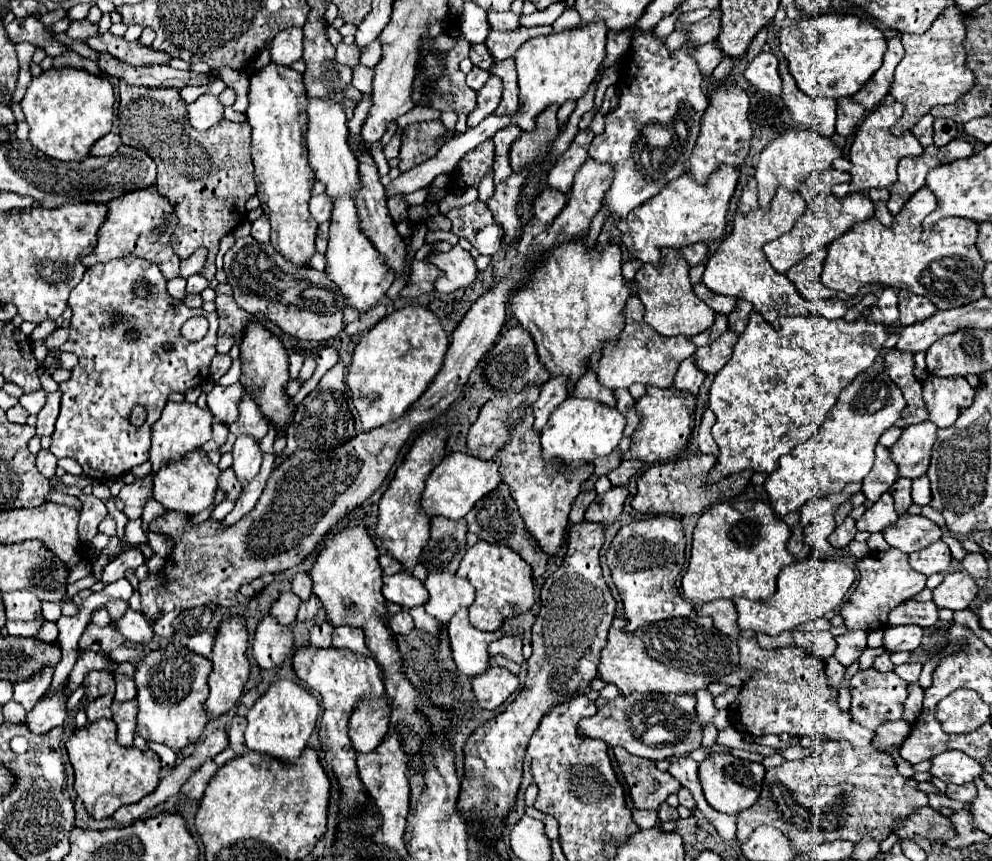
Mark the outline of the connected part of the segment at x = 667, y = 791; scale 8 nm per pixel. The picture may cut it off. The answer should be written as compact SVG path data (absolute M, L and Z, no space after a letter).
M622 746L614 748L614 756L626 776L636 808L658 810L670 794L676 794L682 788L670 772L660 772L654 760L632 756Z

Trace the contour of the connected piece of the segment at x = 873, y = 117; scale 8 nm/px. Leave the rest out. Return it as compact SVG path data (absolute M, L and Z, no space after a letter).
M878 106L874 108L864 122L860 124L854 144L850 148L850 162L852 162L852 190L858 192L868 192L872 188L888 188L896 182L898 174L896 174L896 166L900 162L900 158L904 156L920 156L922 154L922 144L914 138L912 132L904 132L900 136L894 136L890 132L890 128L896 124L896 116L894 116L894 108L892 106Z

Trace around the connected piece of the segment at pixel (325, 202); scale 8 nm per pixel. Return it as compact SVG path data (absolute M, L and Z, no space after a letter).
M326 194L310 198L310 214L318 224L328 222L330 220L330 212L332 212L332 200Z

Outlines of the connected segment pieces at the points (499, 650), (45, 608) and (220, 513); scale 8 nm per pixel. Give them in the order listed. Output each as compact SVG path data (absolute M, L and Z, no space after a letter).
M502 636L502 638L494 640L490 644L490 650L488 652L492 656L504 654L506 658L510 658L516 664L522 664L524 662L524 656L522 656L522 640L516 638L516 636Z
M42 602L42 616L46 620L56 622L62 614L60 614L60 604L58 602Z
M225 499L211 513L210 518L214 520L222 520L228 513L232 511L235 502Z

